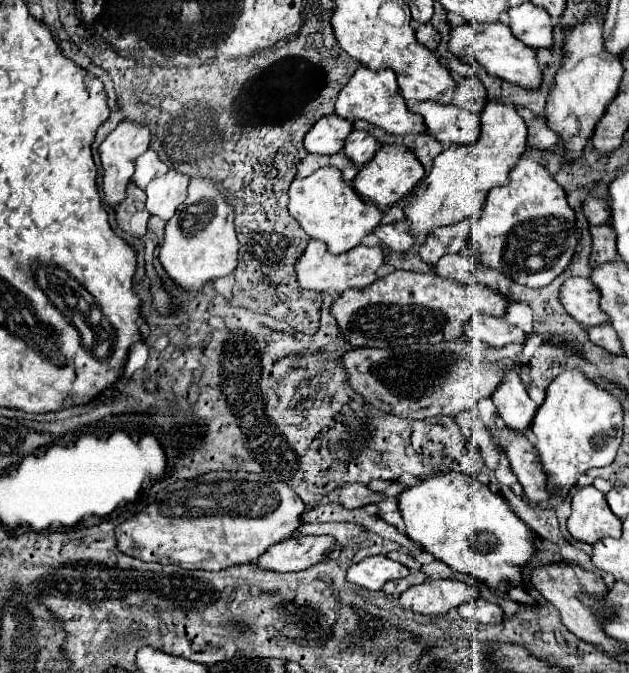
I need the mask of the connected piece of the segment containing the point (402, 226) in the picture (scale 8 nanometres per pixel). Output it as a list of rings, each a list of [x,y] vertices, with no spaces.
[[[395,221],[395,223],[389,223],[389,225],[379,225],[375,229],[375,237],[385,245],[389,247],[391,251],[407,251],[413,247],[413,241],[411,241],[411,235],[407,233],[407,223],[405,221]]]

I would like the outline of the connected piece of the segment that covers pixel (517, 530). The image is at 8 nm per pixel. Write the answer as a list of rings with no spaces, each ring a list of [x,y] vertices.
[[[443,473],[427,477],[421,485],[401,493],[399,511],[407,537],[453,571],[469,573],[497,593],[523,587],[523,567],[537,551],[535,533],[511,511],[503,495],[479,485],[471,475]]]

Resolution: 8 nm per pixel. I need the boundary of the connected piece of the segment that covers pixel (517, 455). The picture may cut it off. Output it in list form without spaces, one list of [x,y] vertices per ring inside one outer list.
[[[511,429],[499,431],[499,441],[503,443],[505,439],[509,439],[505,455],[511,463],[513,473],[525,489],[525,497],[535,503],[549,501],[553,495],[551,491],[547,491],[547,473],[543,471],[535,447],[527,441],[525,435],[515,435]]]

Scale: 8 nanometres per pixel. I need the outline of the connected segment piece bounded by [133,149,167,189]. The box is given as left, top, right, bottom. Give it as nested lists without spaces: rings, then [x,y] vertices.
[[[149,149],[143,155],[139,155],[137,163],[135,163],[135,175],[133,175],[133,183],[139,185],[141,189],[147,187],[147,183],[155,177],[155,175],[163,175],[163,171],[167,171],[167,165],[159,159],[159,155]]]

